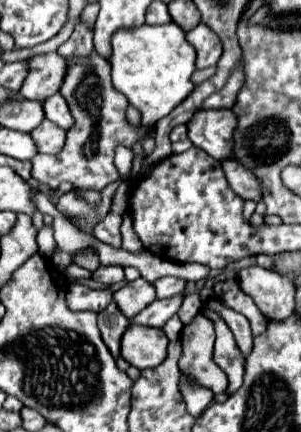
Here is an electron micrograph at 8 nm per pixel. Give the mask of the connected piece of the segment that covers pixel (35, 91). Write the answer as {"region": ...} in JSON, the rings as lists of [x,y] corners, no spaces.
{"region":[[[59,53],[35,55],[31,59],[31,71],[21,87],[21,95],[25,99],[45,101],[47,97],[55,95],[61,89],[67,69],[69,63]]]}

